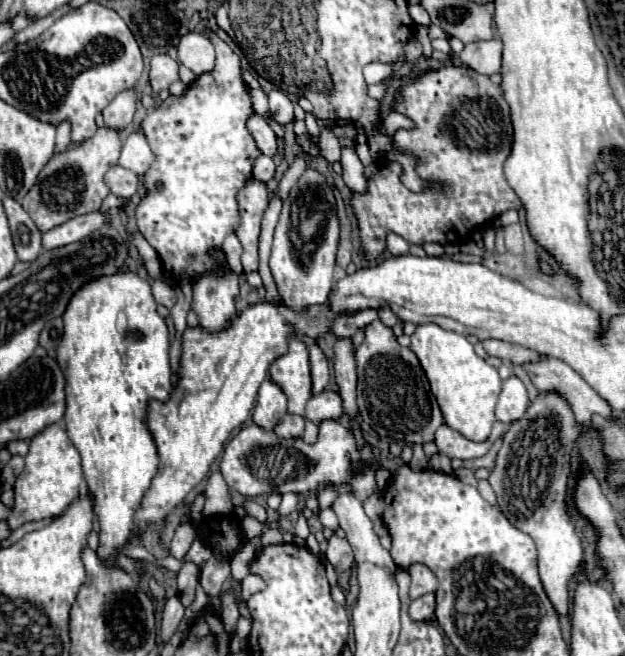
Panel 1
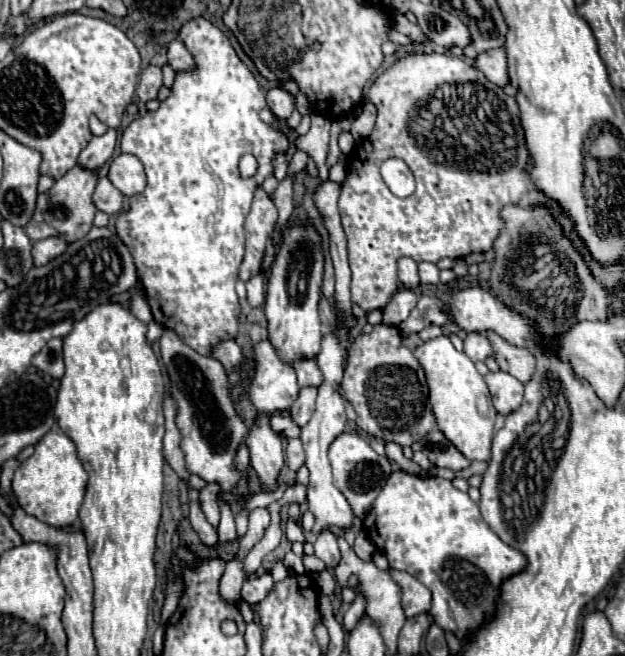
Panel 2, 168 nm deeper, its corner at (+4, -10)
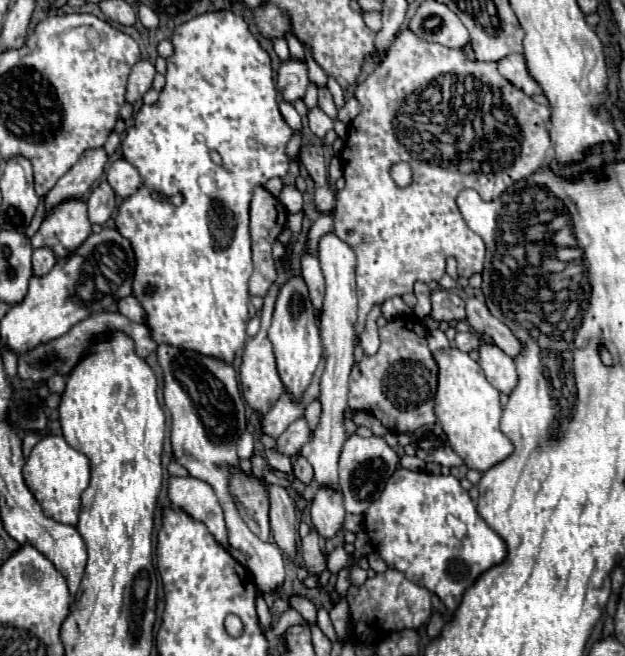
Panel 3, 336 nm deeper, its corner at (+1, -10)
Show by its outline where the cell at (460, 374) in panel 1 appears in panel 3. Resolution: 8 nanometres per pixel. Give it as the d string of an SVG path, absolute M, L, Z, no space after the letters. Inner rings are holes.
M456 347L440 349L434 353L438 363L438 391L436 391L436 417L448 435L450 447L462 457L462 461L480 473L506 459L514 445L500 431L500 393L484 377L480 365L464 351Z

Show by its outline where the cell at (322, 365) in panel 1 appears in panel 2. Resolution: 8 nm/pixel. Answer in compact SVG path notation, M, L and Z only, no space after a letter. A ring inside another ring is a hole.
M307 385L299 391L299 397L291 407L291 415L299 427L303 427L311 419L315 411L315 397L317 397L317 387L313 385Z

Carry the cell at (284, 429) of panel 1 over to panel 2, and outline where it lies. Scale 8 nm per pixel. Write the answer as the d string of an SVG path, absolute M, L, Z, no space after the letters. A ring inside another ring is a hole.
M287 439L285 461L287 461L289 469L293 469L293 471L297 471L305 463L305 451L303 451L301 439Z

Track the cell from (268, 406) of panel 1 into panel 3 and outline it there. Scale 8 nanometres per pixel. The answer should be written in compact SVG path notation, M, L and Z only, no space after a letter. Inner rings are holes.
M270 485L270 527L276 545L294 561L298 551L298 531L296 531L296 505L290 499L290 495L280 485Z

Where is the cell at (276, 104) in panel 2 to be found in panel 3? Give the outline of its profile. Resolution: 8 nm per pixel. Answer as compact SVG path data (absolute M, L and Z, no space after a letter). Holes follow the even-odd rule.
M288 57L286 61L282 61L282 65L278 69L276 87L282 91L282 97L286 101L296 101L296 99L304 97L308 83L310 83L310 79L308 79L306 61L294 59L294 57Z

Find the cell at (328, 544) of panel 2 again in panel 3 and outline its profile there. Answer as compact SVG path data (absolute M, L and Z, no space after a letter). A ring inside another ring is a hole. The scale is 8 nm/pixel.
M318 487L316 497L312 501L310 515L320 537L332 539L342 527L342 521L346 517L342 495L338 491L330 491L330 487Z

